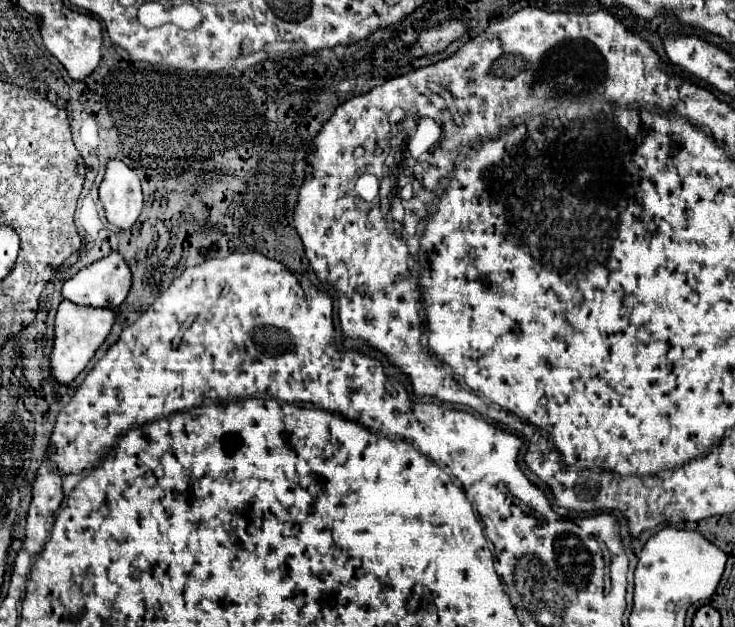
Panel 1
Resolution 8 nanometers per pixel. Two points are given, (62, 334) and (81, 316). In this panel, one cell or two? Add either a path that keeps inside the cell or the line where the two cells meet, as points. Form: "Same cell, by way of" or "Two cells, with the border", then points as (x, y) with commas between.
Same cell, by way of (67, 324)

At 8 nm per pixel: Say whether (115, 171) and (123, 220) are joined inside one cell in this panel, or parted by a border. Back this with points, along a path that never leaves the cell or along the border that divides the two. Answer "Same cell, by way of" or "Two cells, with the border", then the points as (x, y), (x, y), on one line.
Same cell, by way of (120, 196)

